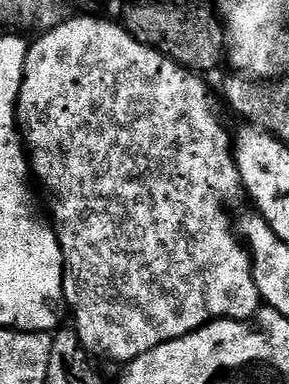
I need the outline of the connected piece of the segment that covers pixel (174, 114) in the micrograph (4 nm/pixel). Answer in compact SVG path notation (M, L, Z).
M69 16L59 25L44 31L38 37L41 39L29 46L23 84L17 97L17 125L32 177L36 181L38 178L42 188L49 193L49 210L53 213L51 225L57 231L65 261L65 305L68 313L73 313L72 325L86 350L94 355L106 354L113 362L128 364L151 352L151 348L187 336L208 322L216 322L218 318L252 319L262 309L263 303L253 279L253 259L235 233L234 219L229 219L225 211L224 198L242 197L243 187L237 161L233 158L231 134L225 131L224 124L213 111L209 90L201 79L204 77L190 72L178 62L172 62L167 54L146 46L124 26L113 22Z

